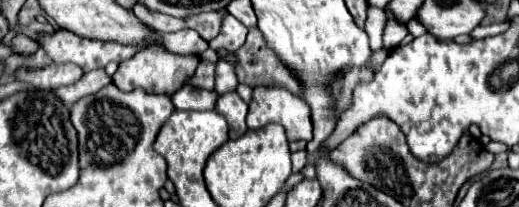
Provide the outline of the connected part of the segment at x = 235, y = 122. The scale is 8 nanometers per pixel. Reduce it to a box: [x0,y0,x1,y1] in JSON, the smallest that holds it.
[214,93,248,139]

